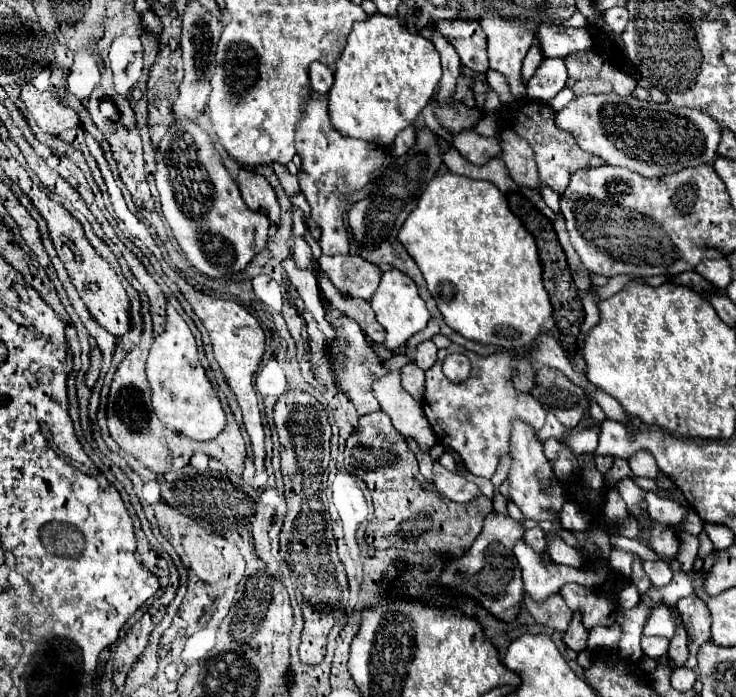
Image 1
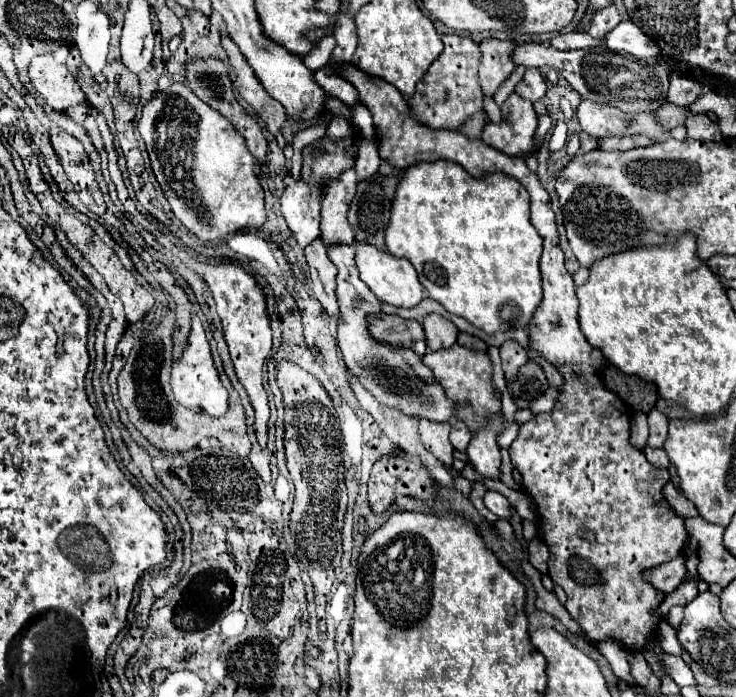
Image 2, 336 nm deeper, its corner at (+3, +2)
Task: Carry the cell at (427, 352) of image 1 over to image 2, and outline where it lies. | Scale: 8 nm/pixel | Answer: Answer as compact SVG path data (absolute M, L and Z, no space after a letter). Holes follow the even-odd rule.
M427 314L423 320L423 328L425 328L425 336L427 336L427 346L429 350L441 350L441 348L449 348L457 342L457 326L447 320L445 316L439 314Z

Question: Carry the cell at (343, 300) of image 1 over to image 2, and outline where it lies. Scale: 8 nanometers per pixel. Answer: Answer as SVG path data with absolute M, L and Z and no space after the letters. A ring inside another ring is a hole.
M385 314L369 318L369 326L371 334L385 344L395 348L413 348L419 356L427 352L425 332L417 320L403 320L401 316Z

